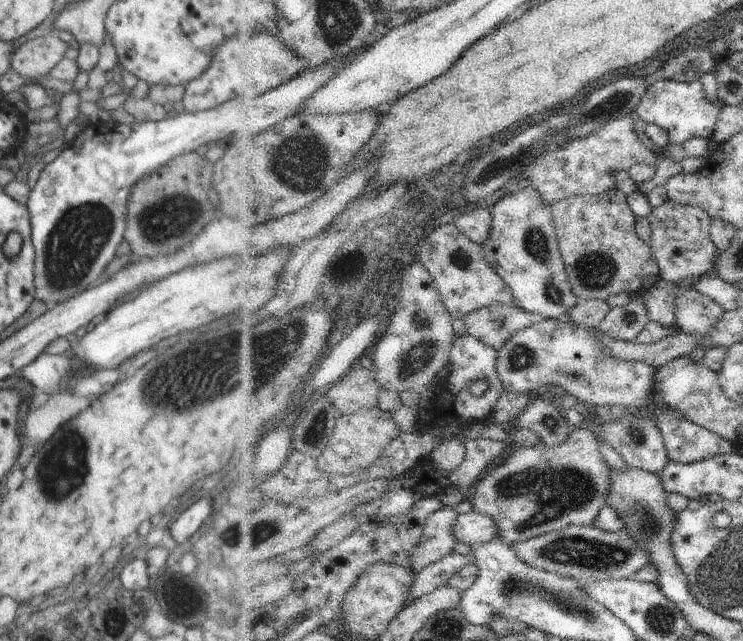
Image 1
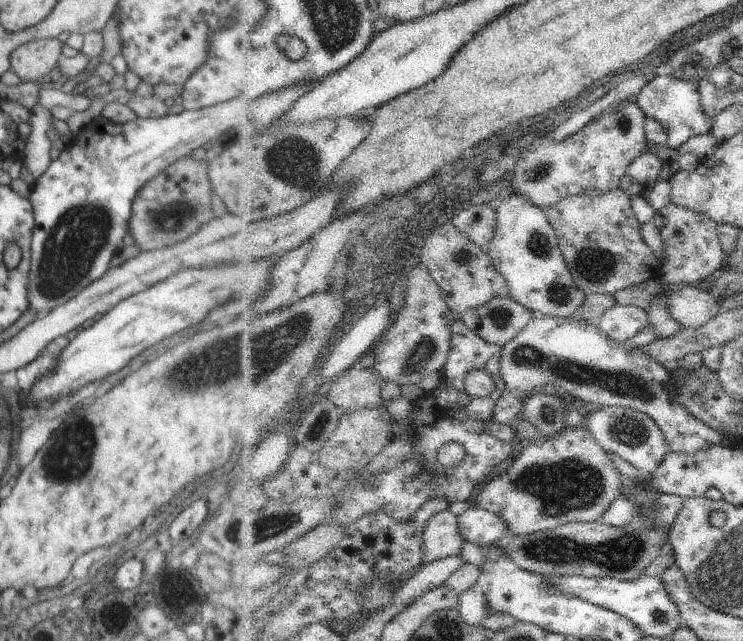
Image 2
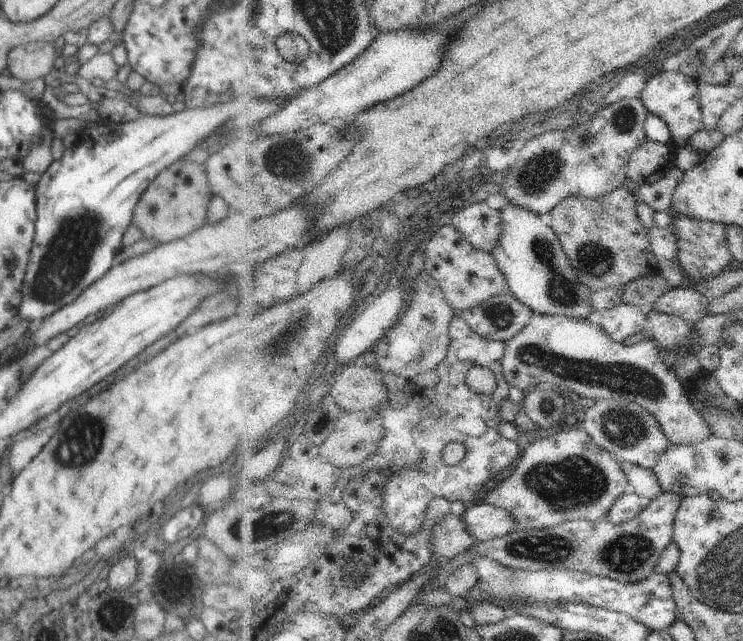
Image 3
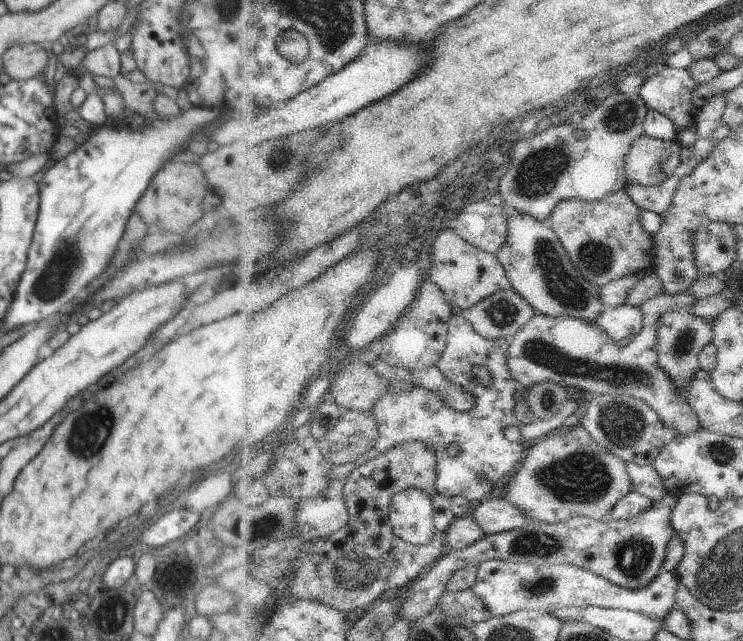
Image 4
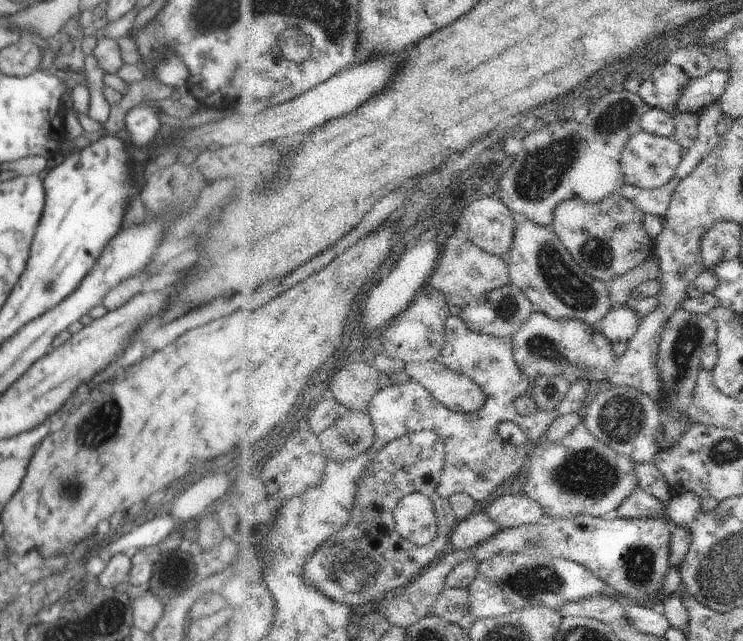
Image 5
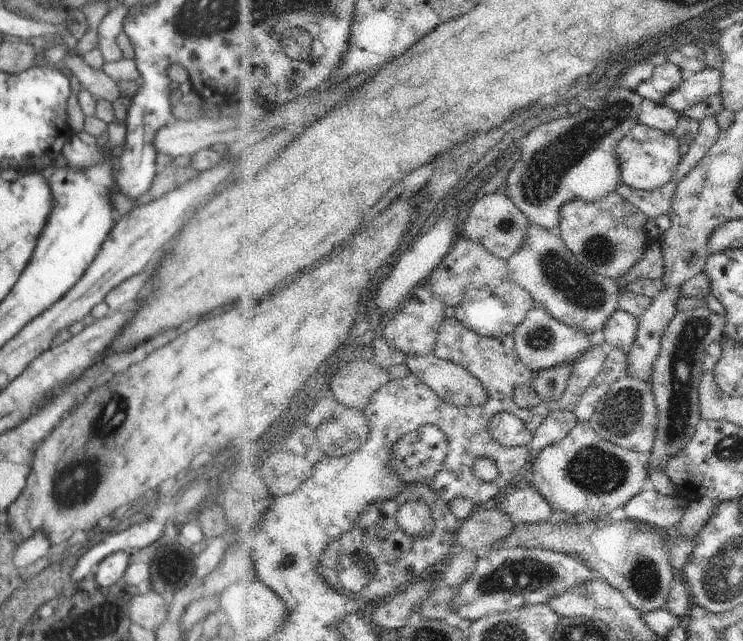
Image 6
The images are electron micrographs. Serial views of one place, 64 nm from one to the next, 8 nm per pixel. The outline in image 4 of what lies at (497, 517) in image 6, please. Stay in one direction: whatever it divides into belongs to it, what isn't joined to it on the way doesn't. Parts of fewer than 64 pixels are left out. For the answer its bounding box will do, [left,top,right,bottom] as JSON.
[445,514,485,553]

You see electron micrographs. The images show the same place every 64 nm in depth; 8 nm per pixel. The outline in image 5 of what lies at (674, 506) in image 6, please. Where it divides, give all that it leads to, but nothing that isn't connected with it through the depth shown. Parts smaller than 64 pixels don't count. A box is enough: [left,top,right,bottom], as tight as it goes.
[614,490,669,519]

